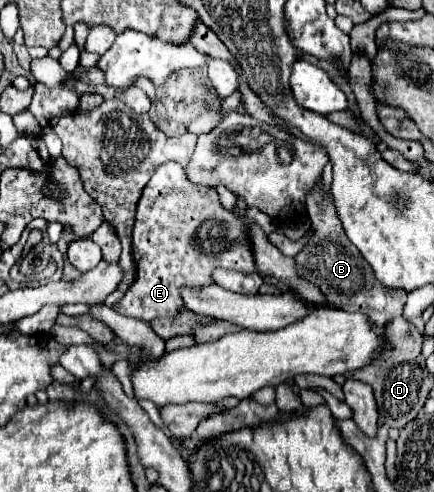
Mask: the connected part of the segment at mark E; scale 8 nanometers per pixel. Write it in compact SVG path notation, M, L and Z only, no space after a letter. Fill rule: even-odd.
M178 163L160 165L160 169L152 175L150 183L142 191L142 197L138 201L138 211L136 211L132 255L136 261L136 279L114 309L120 315L136 317L144 321L152 321L158 317L178 319L182 309L186 309L180 297L180 289L184 289L186 285L206 287L214 283L212 271L216 267L222 267L228 271L240 271L246 275L254 271L254 257L252 257L250 241L246 237L242 221L220 205L220 197L216 189L190 183L184 173L184 167L180 167Z

